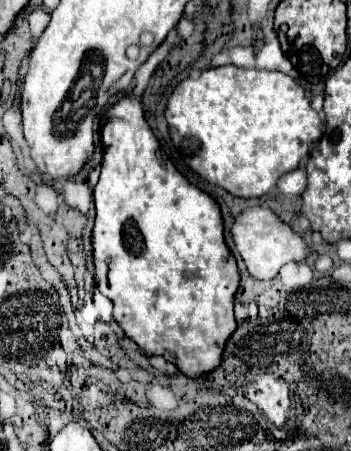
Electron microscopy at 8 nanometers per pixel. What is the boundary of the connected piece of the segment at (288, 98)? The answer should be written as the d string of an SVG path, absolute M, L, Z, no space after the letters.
M234 64L204 70L198 78L184 78L168 98L166 122L172 144L182 154L184 162L208 182L228 190L240 198L256 198L276 186L276 180L298 168L308 152L308 144L322 136L320 118L298 86L288 74L238 68Z

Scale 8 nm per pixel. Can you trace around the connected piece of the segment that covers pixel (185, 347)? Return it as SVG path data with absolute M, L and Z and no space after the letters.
M124 96L118 104L114 104L108 110L108 122L102 130L102 146L104 146L104 162L102 162L102 172L100 180L94 188L94 202L96 202L96 222L92 228L92 254L94 254L94 276L99 283L99 290L104 296L108 296L114 304L114 320L120 324L124 334L140 346L140 350L150 358L150 356L164 356L168 362L174 362L182 374L188 378L204 378L212 370L216 370L222 362L222 352L226 346L226 340L234 334L236 330L236 320L234 320L234 294L238 292L240 286L240 272L236 268L236 260L230 254L228 246L224 244L224 228L222 228L222 216L218 204L200 188L190 184L168 160L168 156L160 150L158 140L154 138L148 122L144 120L142 114L142 100Z

